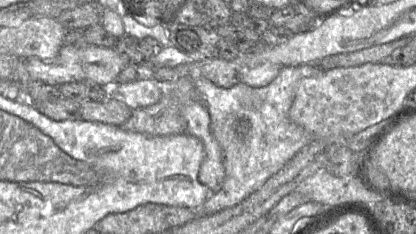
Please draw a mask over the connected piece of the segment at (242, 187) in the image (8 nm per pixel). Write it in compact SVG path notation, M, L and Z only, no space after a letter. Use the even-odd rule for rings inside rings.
M314 65L281 67L278 76L265 87L251 87L239 83L231 88L221 88L210 80L191 73L201 100L210 113L210 129L218 141L225 167L225 181L217 192L210 193L206 202L196 210L198 215L208 215L232 207L262 187L281 170L314 137L295 124L289 111L294 101L296 87L302 79L323 71Z

